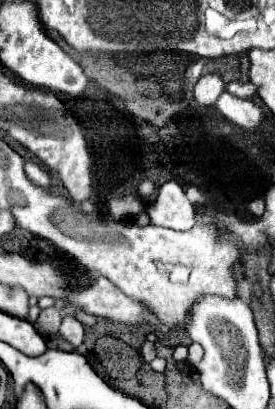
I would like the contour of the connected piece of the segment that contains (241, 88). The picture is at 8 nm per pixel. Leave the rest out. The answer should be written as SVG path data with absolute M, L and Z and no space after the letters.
M231 82L227 84L227 90L233 94L233 96L239 96L239 98L253 98L257 94L257 86L251 84L251 82Z

